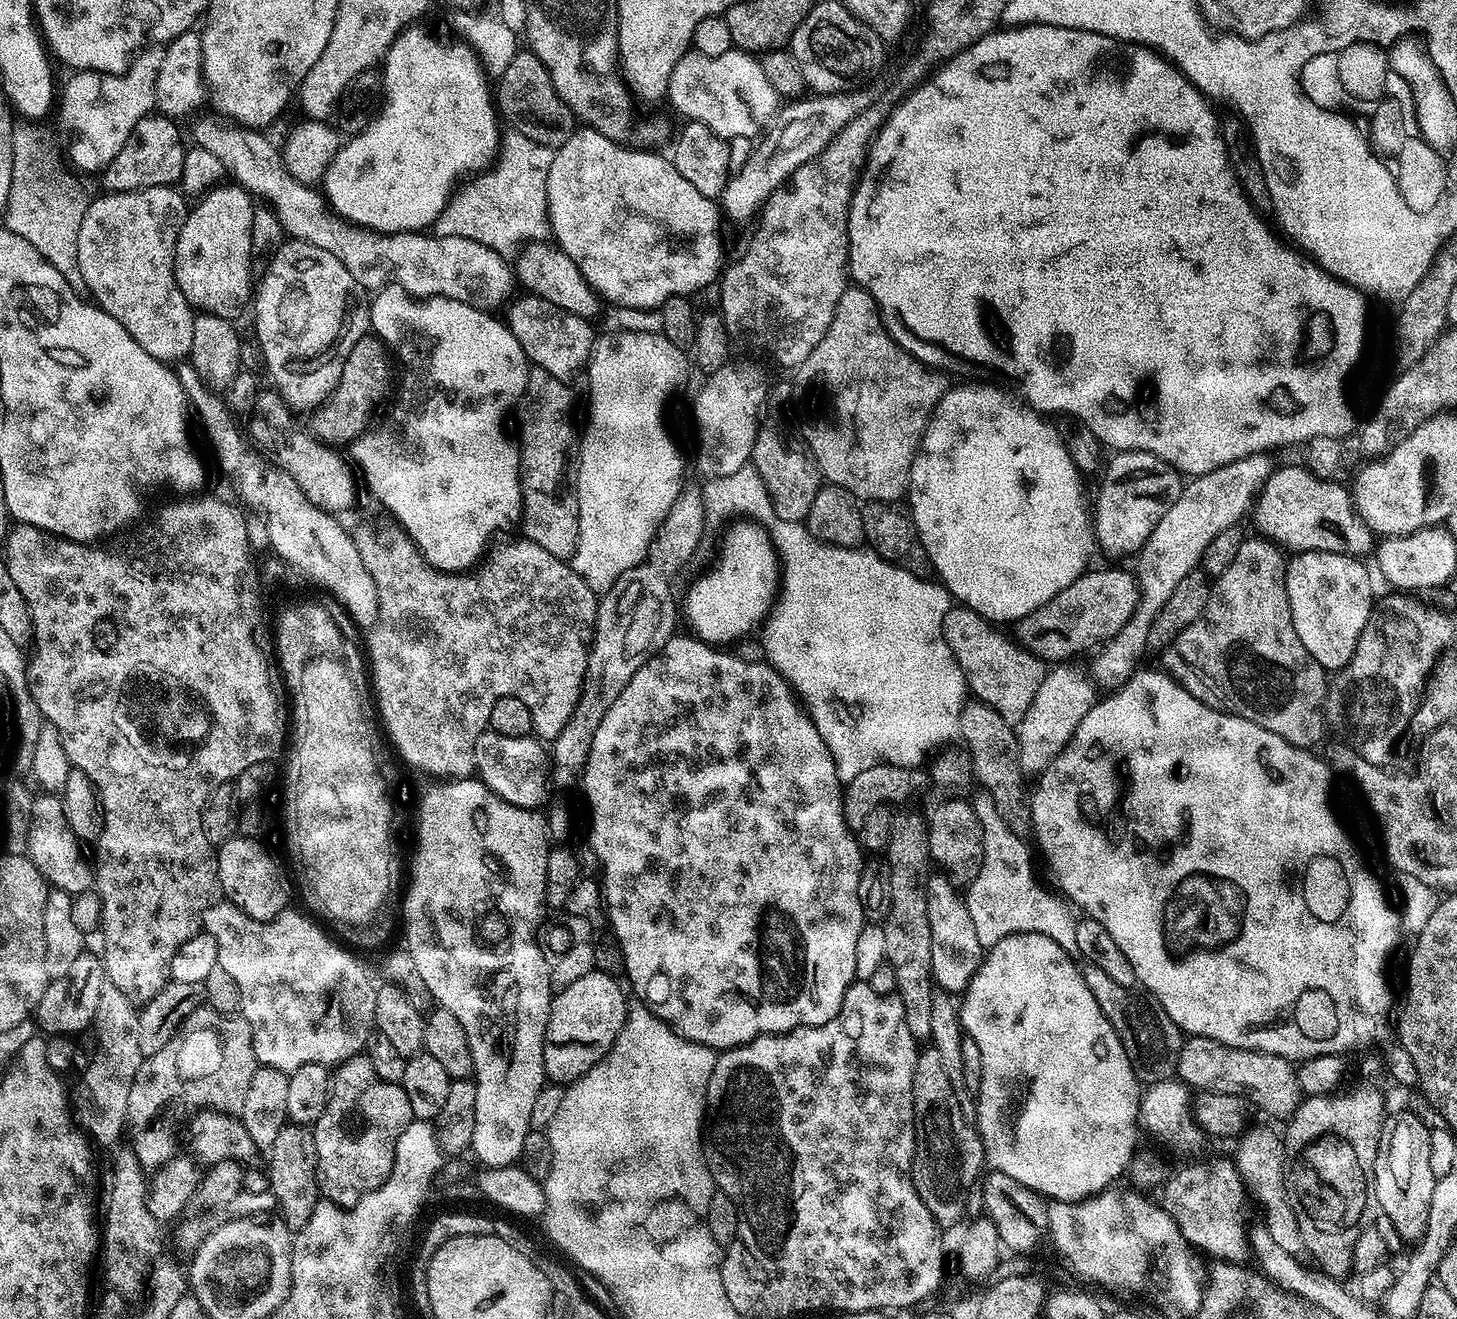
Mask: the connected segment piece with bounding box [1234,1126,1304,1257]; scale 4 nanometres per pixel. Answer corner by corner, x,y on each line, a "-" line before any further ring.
1251,1127
1243,1136
1239,1137
1235,1145
1234,1159
1236,1168
1240,1171
1248,1190
1258,1199
1264,1207
1264,1220
1266,1231
1286,1254
1299,1257
1304,1252
1302,1230
1298,1230
1298,1218
1294,1218
1294,1210
1290,1206
1284,1190
1284,1141
1268,1128

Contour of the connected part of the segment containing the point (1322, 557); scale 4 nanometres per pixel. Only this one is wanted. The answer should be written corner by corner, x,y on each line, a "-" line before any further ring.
1297,552
1287,561
1284,569
1284,585
1294,630
1298,630
1298,638
1302,638
1302,646
1310,650
1314,662
1318,662
1329,674
1335,674
1347,666
1366,622
1372,617
1372,576
1364,563
1363,559
1333,552

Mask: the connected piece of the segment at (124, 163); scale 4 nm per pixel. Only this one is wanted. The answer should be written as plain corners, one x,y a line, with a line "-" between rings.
149,114
142,117
138,126
126,138
126,146
114,154
108,167
103,169
104,188
109,192
129,192
139,188
153,188
159,184
165,186
179,185
186,140
180,137
180,128
175,119
163,114

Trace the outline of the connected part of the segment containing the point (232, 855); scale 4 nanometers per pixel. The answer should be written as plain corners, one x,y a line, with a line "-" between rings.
237,835
219,845
216,861
220,891
227,903
238,906
250,918
273,920
289,907
288,880
284,877
279,862
260,843
259,839

